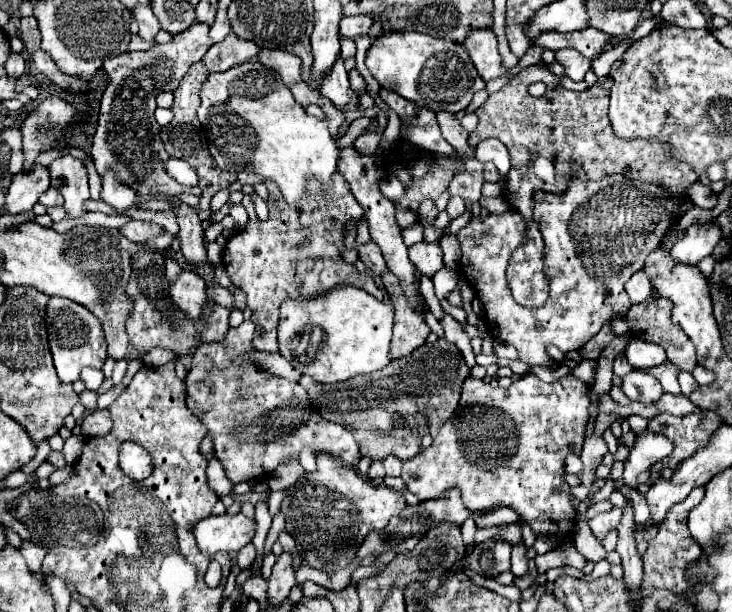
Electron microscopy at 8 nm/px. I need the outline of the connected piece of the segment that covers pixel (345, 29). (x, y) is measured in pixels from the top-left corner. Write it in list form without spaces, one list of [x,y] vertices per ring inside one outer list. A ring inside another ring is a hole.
[[[357,14],[357,16],[343,16],[341,20],[341,34],[347,38],[357,38],[361,34],[367,34],[373,24],[371,14]]]

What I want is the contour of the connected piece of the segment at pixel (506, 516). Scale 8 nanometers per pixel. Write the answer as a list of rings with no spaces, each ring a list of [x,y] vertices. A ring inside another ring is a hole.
[[[507,507],[499,508],[495,512],[483,516],[471,513],[471,517],[475,520],[478,528],[486,528],[504,523],[516,523],[518,520],[516,512]]]

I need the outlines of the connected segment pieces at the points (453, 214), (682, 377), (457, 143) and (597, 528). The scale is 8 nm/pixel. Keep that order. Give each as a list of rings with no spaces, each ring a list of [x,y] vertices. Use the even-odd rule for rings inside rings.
[[[451,198],[447,204],[447,214],[451,220],[455,220],[457,216],[461,216],[465,212],[465,202],[463,198]]]
[[[679,372],[679,384],[681,384],[681,392],[683,392],[685,396],[689,396],[689,394],[697,388],[695,378],[693,378],[691,374],[687,374],[687,372]]]
[[[437,112],[437,120],[443,132],[443,138],[459,152],[461,158],[471,158],[473,150],[467,146],[469,132],[461,126],[461,122],[451,112]]]
[[[611,508],[609,512],[603,512],[603,514],[597,514],[595,518],[591,518],[589,526],[591,526],[593,534],[599,540],[603,540],[611,530],[617,528],[619,520],[621,520],[621,508]]]

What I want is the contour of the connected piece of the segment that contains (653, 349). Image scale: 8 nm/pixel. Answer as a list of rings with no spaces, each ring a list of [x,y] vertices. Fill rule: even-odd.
[[[635,338],[627,350],[625,350],[625,356],[629,360],[629,364],[633,368],[651,368],[651,366],[659,366],[659,364],[665,364],[667,362],[667,356],[663,352],[663,348],[659,344],[651,344],[651,342],[645,342],[645,340],[639,340]]]

